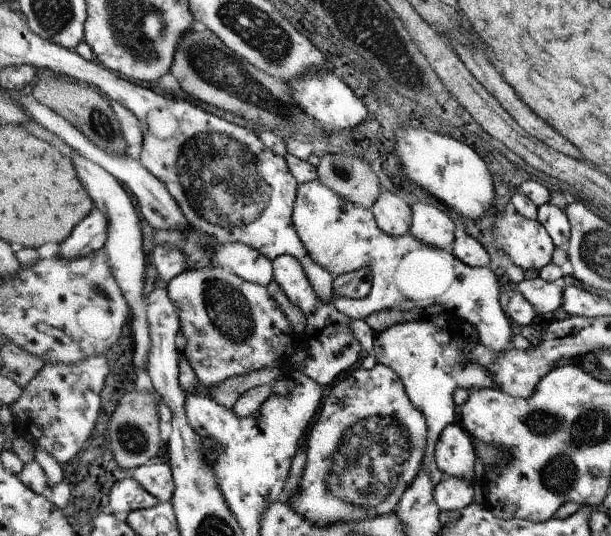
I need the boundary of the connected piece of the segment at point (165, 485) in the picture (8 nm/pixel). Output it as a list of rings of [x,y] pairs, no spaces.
[[[170,463],[146,464],[134,470],[134,477],[160,502],[169,502],[176,493],[174,470]]]

